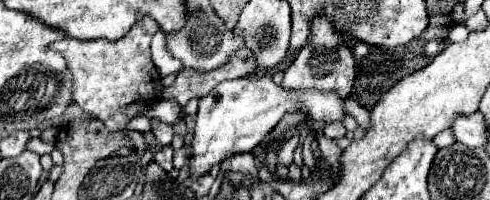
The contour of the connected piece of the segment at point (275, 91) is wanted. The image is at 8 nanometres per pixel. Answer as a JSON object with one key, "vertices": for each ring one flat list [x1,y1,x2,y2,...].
{"vertices":[[247,75,241,79,231,79,219,83,209,95,201,97,195,137,191,143,191,173,195,177,207,173,211,165,221,163,225,157,233,153,251,151,261,139,265,139,267,131,271,131,279,119,293,109,303,109,317,121,341,121,345,115,343,99,333,93,319,91,303,91,289,93,283,87,275,85,269,75]]}

